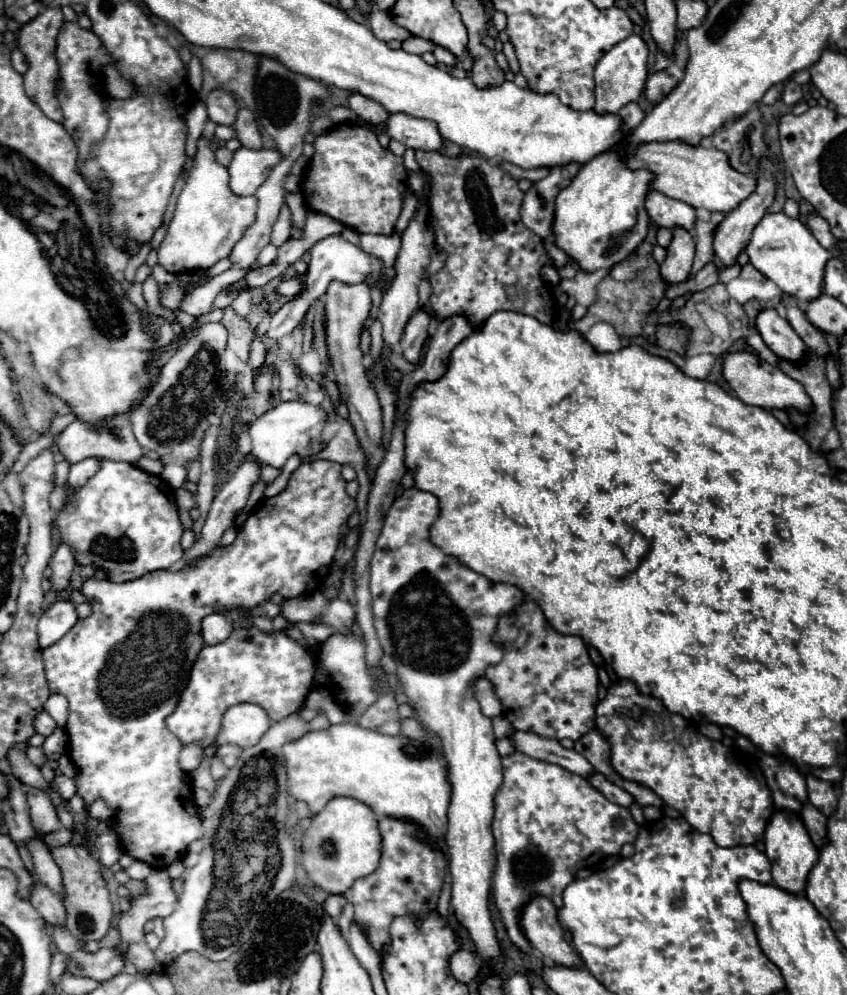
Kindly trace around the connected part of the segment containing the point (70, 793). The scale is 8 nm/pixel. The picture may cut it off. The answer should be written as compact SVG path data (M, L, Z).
M56 775L56 777L54 777L54 785L56 785L56 789L58 789L58 793L60 793L60 797L62 797L64 801L70 801L70 799L74 797L74 793L76 793L74 779L70 779L70 777L66 777L66 775Z

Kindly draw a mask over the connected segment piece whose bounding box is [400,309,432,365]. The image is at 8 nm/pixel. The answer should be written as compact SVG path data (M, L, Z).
M418 309L412 319L408 321L404 333L402 333L402 339L400 339L400 345L402 345L402 353L406 357L406 361L410 363L418 363L420 361L420 355L422 355L422 345L428 337L428 325L430 325L430 315L422 309Z

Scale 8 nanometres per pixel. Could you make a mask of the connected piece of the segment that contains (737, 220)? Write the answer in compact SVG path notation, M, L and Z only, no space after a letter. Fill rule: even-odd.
M758 173L756 191L734 211L726 213L714 237L714 259L718 261L718 267L732 267L738 261L738 255L744 251L752 237L752 229L760 223L766 209L774 201L774 193L776 179L764 179Z

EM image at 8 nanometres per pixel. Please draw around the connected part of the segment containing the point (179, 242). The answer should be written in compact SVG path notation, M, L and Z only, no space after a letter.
M198 139L194 167L178 197L166 237L158 247L158 263L174 275L184 271L204 271L230 255L232 247L240 241L252 221L256 221L256 197L240 197L232 193L228 169L216 161L208 141Z

